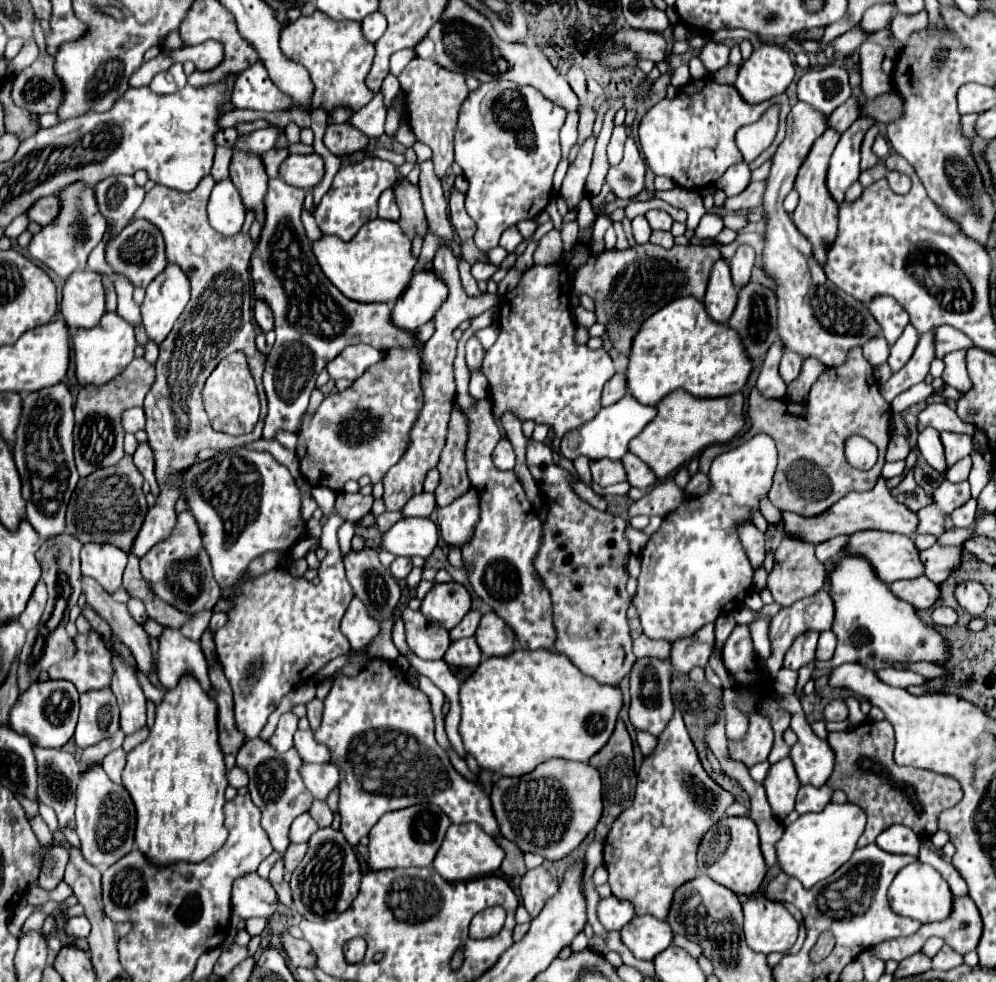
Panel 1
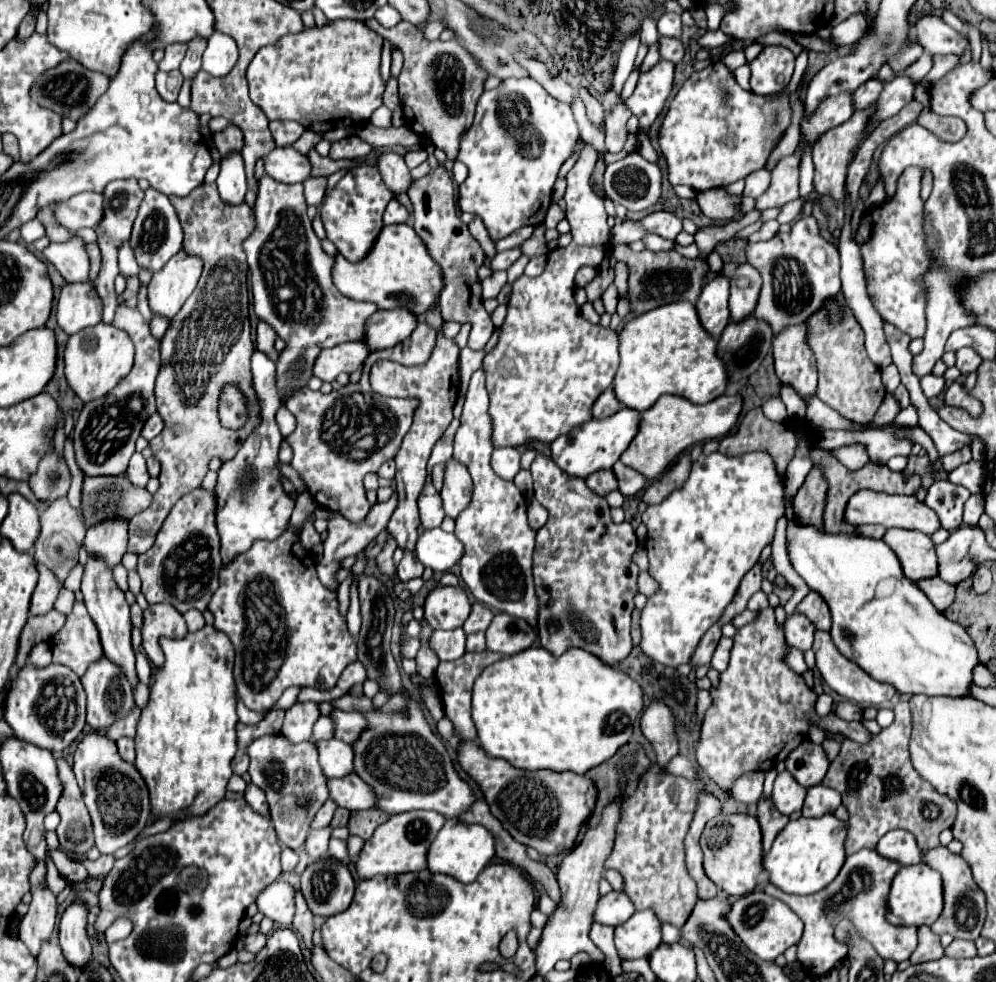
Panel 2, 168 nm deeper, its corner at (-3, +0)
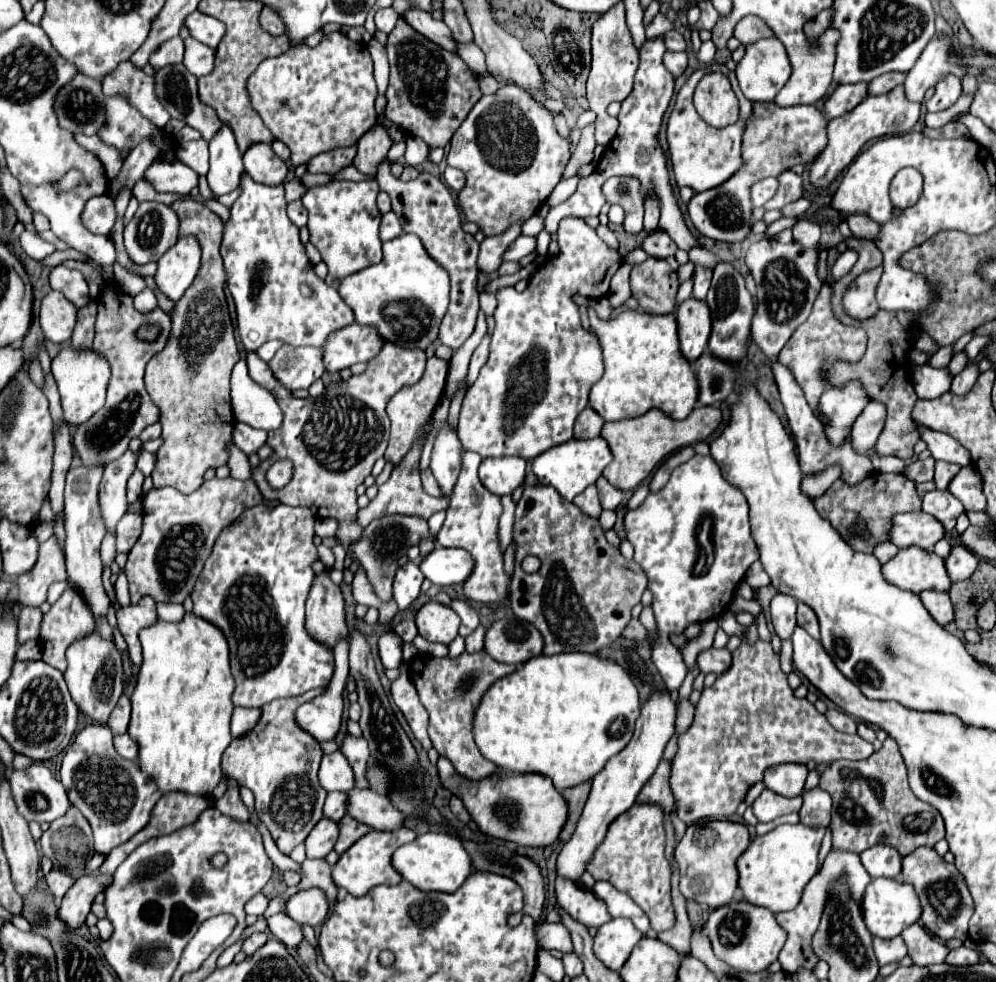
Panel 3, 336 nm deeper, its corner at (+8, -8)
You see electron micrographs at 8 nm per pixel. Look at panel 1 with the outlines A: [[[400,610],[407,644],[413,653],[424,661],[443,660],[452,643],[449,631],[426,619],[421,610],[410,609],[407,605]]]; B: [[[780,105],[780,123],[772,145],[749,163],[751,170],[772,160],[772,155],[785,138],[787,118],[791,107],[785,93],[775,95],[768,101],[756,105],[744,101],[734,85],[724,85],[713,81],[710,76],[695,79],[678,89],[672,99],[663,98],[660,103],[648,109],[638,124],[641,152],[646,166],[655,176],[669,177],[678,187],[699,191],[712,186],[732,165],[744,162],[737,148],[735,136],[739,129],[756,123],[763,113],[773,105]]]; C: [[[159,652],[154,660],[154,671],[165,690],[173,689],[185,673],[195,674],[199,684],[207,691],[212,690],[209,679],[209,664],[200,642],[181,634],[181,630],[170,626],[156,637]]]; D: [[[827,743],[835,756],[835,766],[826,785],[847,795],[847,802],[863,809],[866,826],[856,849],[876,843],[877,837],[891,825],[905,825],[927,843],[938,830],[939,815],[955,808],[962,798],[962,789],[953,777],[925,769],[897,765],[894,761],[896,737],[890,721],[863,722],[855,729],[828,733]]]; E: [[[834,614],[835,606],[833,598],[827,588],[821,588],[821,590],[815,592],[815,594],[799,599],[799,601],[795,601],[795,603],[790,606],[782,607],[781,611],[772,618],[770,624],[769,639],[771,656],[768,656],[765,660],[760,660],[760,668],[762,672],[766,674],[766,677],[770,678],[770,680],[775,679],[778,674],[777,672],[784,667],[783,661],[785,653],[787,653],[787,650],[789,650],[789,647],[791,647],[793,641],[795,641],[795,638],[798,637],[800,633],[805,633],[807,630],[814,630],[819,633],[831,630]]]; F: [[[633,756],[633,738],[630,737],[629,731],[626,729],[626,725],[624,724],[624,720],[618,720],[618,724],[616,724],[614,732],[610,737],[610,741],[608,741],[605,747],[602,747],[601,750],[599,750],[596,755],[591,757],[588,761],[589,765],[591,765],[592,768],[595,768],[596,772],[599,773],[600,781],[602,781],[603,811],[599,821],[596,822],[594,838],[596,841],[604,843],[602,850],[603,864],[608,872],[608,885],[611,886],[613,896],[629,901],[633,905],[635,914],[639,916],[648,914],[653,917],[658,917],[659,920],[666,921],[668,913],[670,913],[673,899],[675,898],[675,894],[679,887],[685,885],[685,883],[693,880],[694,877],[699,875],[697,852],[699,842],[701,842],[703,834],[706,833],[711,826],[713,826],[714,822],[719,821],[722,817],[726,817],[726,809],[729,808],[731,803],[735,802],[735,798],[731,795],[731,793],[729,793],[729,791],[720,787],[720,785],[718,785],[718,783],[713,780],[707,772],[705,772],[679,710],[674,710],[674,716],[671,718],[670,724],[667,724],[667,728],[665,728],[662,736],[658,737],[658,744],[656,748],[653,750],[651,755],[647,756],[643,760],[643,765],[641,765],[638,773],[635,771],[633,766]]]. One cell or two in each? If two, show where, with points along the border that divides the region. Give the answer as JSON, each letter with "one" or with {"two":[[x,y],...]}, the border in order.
{"A":"one","B":"one","C":"one","D":"one","E":"one","F":{"two":[[638,773],[632,801],[611,823],[604,842]]}}

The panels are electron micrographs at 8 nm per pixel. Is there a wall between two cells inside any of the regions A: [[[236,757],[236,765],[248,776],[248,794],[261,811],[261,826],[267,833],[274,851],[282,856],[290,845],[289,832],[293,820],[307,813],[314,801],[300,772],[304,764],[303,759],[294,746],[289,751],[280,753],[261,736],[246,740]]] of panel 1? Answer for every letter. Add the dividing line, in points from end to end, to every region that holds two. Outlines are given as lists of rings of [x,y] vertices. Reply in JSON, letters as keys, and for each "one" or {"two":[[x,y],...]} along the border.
{"A":"one"}

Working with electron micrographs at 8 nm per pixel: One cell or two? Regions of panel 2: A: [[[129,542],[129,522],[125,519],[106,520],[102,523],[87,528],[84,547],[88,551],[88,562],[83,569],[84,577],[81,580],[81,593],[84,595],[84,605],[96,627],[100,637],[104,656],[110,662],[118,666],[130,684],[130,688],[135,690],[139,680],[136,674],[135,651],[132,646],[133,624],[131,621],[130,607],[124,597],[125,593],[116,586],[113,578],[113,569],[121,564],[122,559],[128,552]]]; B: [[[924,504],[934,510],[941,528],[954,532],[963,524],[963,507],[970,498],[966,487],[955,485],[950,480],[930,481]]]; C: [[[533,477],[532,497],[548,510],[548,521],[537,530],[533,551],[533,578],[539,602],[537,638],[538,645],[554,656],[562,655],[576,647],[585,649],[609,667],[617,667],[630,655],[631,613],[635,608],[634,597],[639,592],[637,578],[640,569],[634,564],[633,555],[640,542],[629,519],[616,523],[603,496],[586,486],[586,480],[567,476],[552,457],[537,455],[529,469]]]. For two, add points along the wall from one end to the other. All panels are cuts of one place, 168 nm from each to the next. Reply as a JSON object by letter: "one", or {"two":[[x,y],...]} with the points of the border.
{"A":{"two":[[89,556],[95,554],[112,570]]},"B":"one","C":"one"}

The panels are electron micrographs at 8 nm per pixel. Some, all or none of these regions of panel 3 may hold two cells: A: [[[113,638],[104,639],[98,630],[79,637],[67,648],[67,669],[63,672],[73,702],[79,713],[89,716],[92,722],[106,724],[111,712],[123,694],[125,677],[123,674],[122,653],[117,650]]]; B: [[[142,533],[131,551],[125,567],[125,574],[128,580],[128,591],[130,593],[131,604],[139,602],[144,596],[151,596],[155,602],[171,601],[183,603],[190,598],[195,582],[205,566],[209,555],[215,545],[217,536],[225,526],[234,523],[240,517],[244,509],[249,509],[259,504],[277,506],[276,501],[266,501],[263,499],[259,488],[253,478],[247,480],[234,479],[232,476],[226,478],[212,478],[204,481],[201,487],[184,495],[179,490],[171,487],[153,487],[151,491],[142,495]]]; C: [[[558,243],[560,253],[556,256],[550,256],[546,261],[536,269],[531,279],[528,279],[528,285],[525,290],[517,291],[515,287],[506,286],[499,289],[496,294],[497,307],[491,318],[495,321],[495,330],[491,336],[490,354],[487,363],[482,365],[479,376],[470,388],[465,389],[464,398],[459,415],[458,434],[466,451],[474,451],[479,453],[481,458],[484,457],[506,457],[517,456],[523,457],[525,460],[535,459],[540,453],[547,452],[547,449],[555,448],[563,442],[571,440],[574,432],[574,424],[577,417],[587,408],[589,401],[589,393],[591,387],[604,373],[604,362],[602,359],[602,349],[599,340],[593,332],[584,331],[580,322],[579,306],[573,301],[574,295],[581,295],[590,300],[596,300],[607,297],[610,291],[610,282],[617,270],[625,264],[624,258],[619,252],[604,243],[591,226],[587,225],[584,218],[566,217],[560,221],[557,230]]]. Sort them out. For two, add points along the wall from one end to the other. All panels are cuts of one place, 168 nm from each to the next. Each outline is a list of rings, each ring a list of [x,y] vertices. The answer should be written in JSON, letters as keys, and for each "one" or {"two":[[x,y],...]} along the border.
{"A":"one","B":"one","C":"one"}

